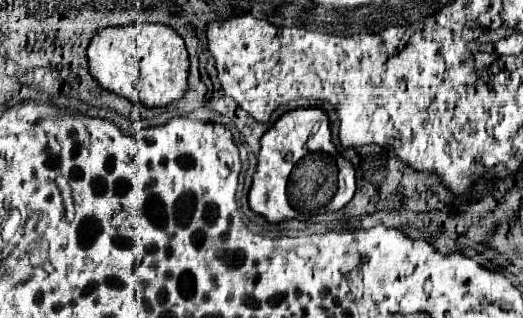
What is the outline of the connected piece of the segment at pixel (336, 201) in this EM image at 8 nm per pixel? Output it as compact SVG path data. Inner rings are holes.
M297 108L292 112L286 112L260 140L260 158L258 158L258 168L252 180L252 188L248 194L250 208L264 216L268 222L282 222L288 218L298 218L298 220L308 220L310 216L322 214L322 212L334 212L346 206L356 190L356 176L354 168L348 160L344 160L336 146L332 144L332 132L330 132L330 120L326 112L321 108ZM318 164L320 172L312 176L312 166Z

